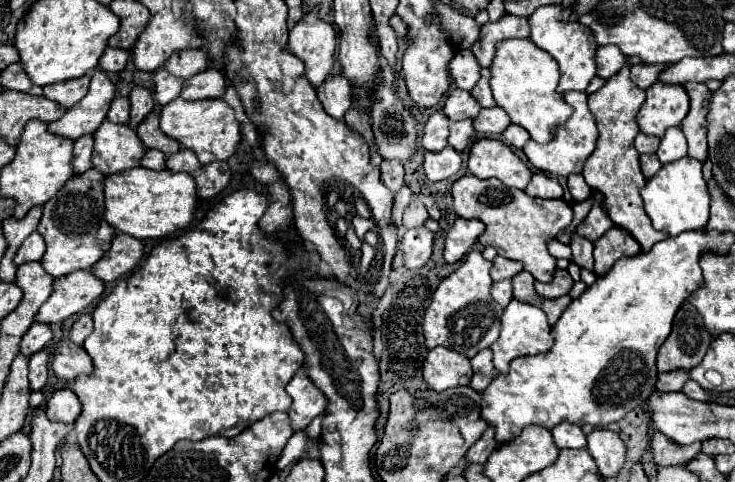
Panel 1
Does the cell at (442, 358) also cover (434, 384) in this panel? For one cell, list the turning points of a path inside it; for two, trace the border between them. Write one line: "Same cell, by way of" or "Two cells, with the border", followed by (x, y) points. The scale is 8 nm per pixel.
Same cell, by way of (445, 371)

